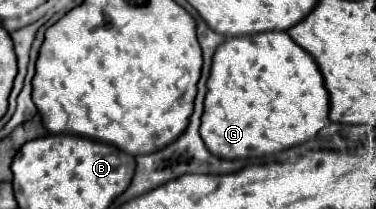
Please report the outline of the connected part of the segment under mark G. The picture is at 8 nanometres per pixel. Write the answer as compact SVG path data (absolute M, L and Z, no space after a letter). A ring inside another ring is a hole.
M273 30L225 40L213 56L211 76L207 82L209 90L205 96L205 112L201 116L201 138L205 146L215 156L235 160L267 156L307 142L329 124L329 94L323 80L313 56L297 46L287 32Z

